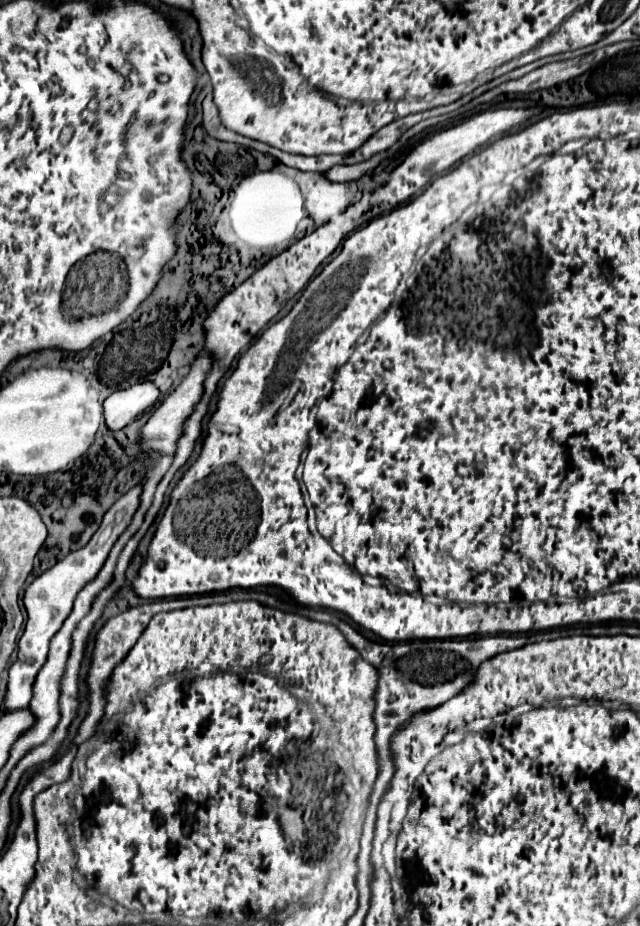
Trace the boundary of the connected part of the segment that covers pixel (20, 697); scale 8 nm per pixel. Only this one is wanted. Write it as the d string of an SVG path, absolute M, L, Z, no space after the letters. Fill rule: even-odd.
M138 484L128 494L124 494L120 500L116 500L114 506L104 514L100 528L96 530L96 534L92 536L92 540L84 548L70 552L62 562L58 562L56 566L52 566L50 570L40 574L26 588L22 602L24 602L28 620L24 626L24 634L18 640L18 658L8 670L8 686L6 686L6 696L2 702L4 712L16 712L16 710L22 710L28 706L28 700L32 698L32 680L36 680L36 672L42 668L42 664L46 660L50 638L54 636L56 630L60 630L60 624L64 624L64 618L68 618L68 612L72 610L72 600L76 598L76 592L80 592L80 588L88 580L92 580L92 576L96 576L96 572L102 568L112 544L130 524L136 508L140 504L140 492L142 492L142 486Z

